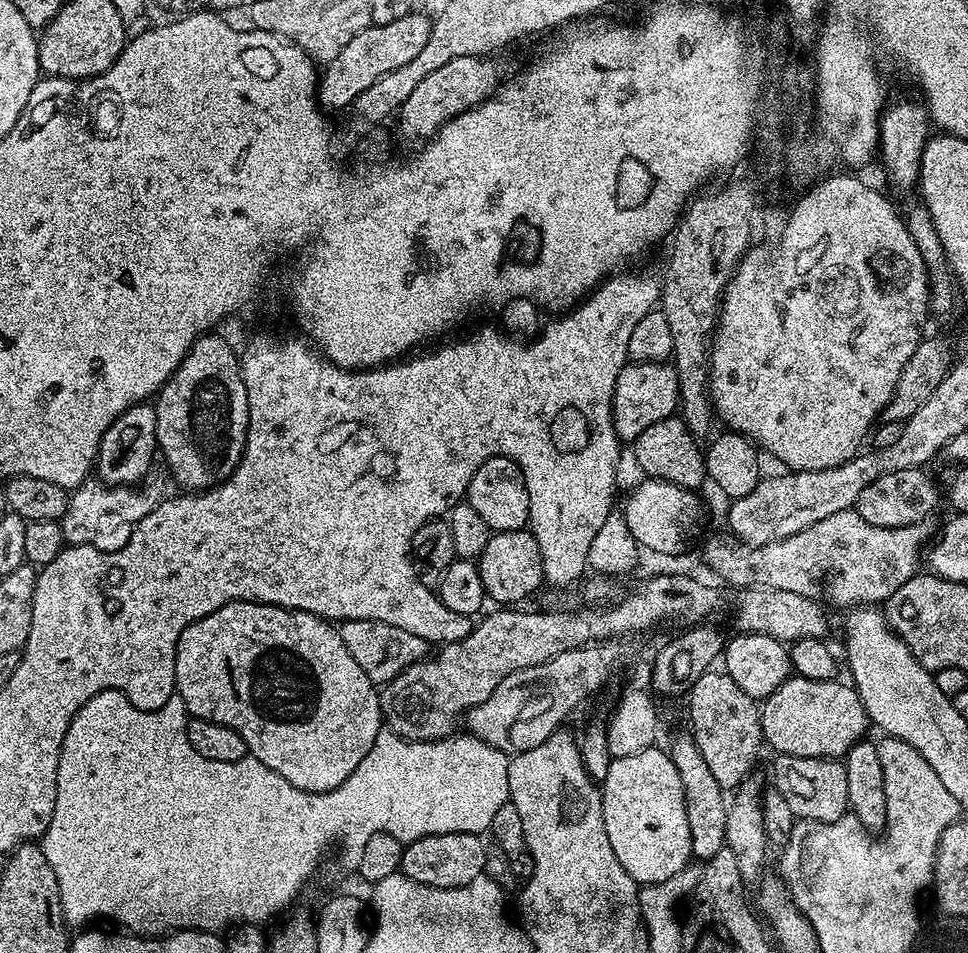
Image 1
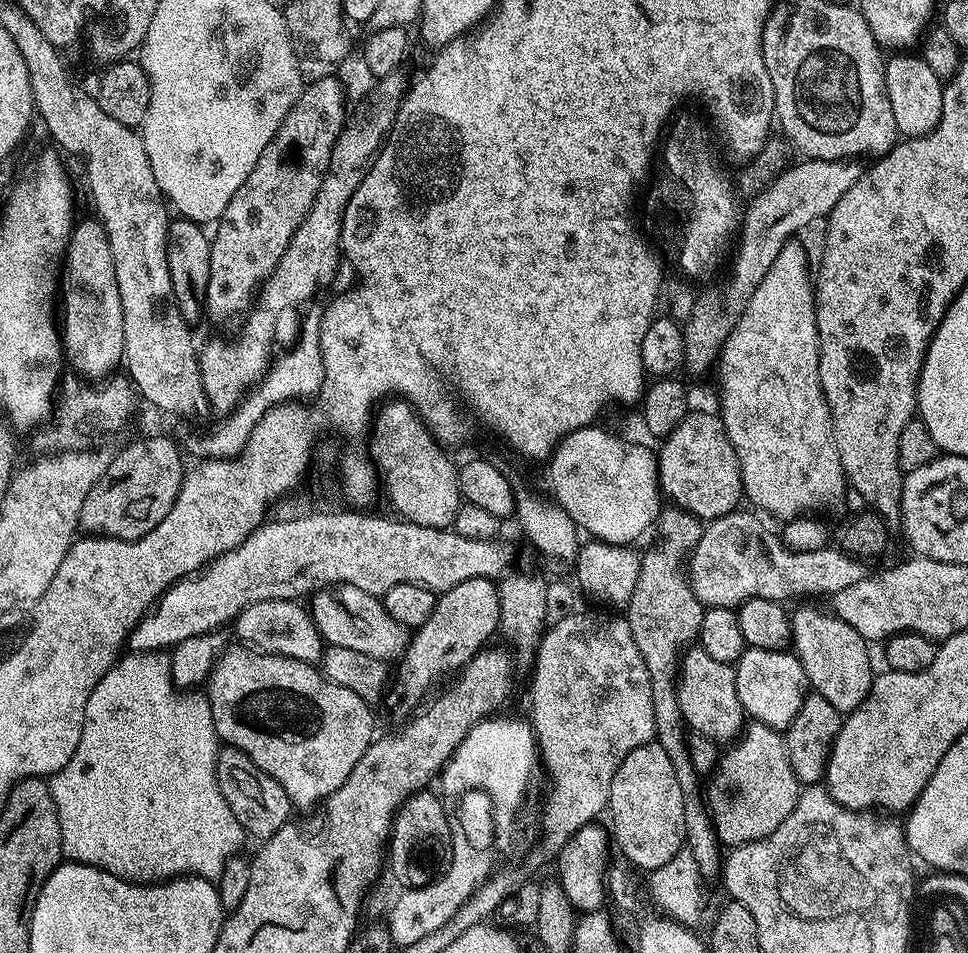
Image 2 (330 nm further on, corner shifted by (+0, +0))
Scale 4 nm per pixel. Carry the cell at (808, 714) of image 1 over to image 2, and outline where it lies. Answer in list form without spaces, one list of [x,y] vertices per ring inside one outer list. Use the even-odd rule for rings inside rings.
[[[745,647],[734,667],[738,702],[742,702],[745,713],[757,724],[787,730],[794,722],[798,710],[802,710],[802,702],[810,692],[808,679],[802,670],[802,662],[795,652],[771,652],[761,648]]]

